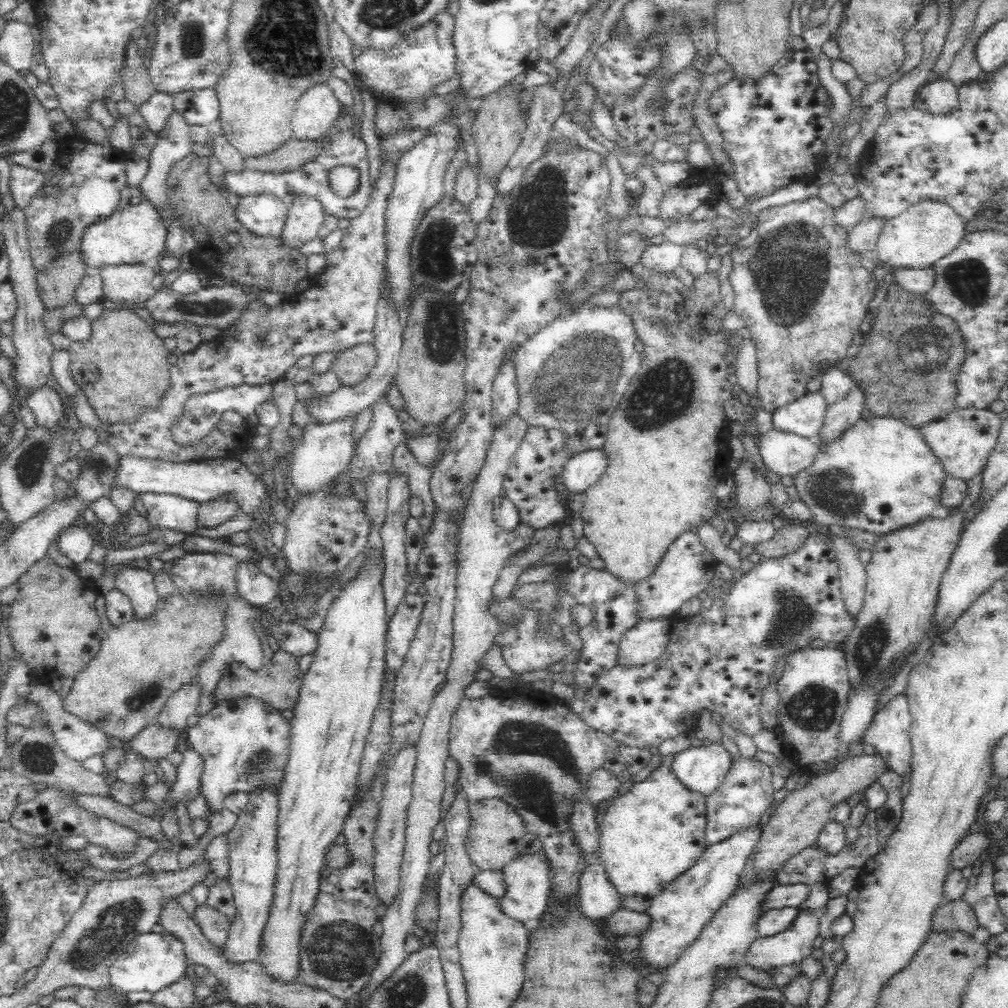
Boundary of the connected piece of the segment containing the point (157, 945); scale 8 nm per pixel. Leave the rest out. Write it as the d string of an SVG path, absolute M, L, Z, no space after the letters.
M145 932L132 942L122 944L123 950L109 968L110 983L124 992L155 992L177 983L191 969L183 947L183 942L170 934Z

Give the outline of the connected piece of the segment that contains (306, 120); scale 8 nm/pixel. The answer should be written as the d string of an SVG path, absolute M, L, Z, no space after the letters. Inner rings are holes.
M327 83L307 88L298 100L291 120L294 138L321 138L342 116L343 106Z

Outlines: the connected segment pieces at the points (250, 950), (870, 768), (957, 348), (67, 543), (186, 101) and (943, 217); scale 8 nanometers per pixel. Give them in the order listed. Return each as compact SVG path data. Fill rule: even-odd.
M262 791L250 793L246 810L238 815L237 822L227 835L229 844L229 883L232 887L232 896L236 907L235 916L231 919L228 936L224 942L224 950L220 950L226 957L226 961L232 966L250 963L257 960L260 951L261 934L266 926L270 914L270 904L274 894L274 880L276 880L276 868L278 866L276 856L278 816L278 794L276 791Z
M850 754L830 771L810 777L808 783L802 788L789 792L775 808L769 821L762 827L758 842L754 844L752 854L748 856L739 884L746 884L756 876L764 876L770 870L779 870L786 860L798 854L804 848L812 846L822 828L831 821L830 809L837 804L844 803L854 792L868 788L886 771L893 771L881 754Z
M894 282L877 301L874 310L876 322L872 325L872 330L864 335L865 343L861 345L861 350L855 357L843 358L834 365L846 370L853 378L854 385L865 390L865 408L874 416L892 416L915 427L945 417L955 409L952 380L965 356L962 335L956 323L948 316L932 311L922 297L906 294Z
M71 526L61 530L58 548L73 564L79 564L90 557L95 539L96 537L87 527Z
M215 88L193 89L171 96L174 113L180 114L190 125L212 128L219 121L219 99Z
M921 200L895 218L888 219L876 242L877 258L893 268L932 267L936 260L950 254L961 243L966 232L964 221L950 205L935 200Z

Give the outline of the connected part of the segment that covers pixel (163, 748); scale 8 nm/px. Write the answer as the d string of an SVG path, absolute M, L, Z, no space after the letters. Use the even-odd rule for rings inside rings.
M154 722L129 740L129 747L134 753L155 763L158 758L167 758L176 750L178 736L180 733L164 729Z

